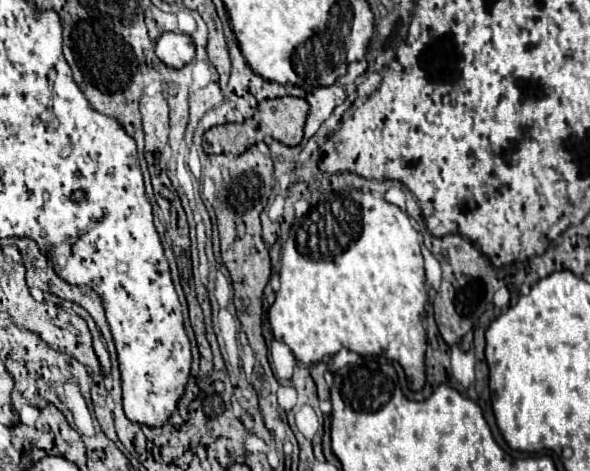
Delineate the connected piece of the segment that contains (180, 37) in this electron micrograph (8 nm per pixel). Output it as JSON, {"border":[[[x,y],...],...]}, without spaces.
{"border":[[[162,33],[156,43],[156,55],[168,67],[182,67],[194,57],[194,43],[184,33]]]}

